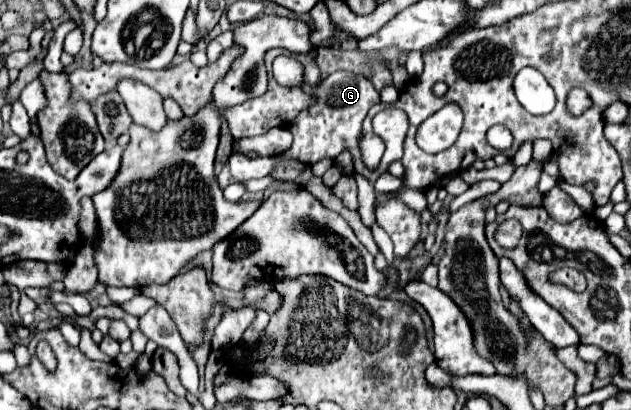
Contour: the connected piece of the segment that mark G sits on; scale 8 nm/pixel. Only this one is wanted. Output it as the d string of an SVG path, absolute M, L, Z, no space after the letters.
M335 72L331 76L327 76L323 80L323 84L315 90L317 94L317 106L309 108L307 112L301 112L293 124L291 124L291 132L295 134L293 146L287 150L287 158L295 158L299 162L303 162L305 166L315 164L321 158L335 158L341 150L349 148L353 154L353 162L355 162L355 172L363 174L365 178L369 178L371 182L377 180L379 174L387 172L389 162L393 160L401 160L403 156L403 140L405 138L397 138L395 144L385 146L387 152L391 154L383 154L379 166L375 170L367 168L361 160L361 150L359 150L359 140L361 140L361 122L365 118L365 112L369 112L369 108L373 104L379 102L379 92L373 88L373 84L363 76L363 74L349 74L349 72Z

